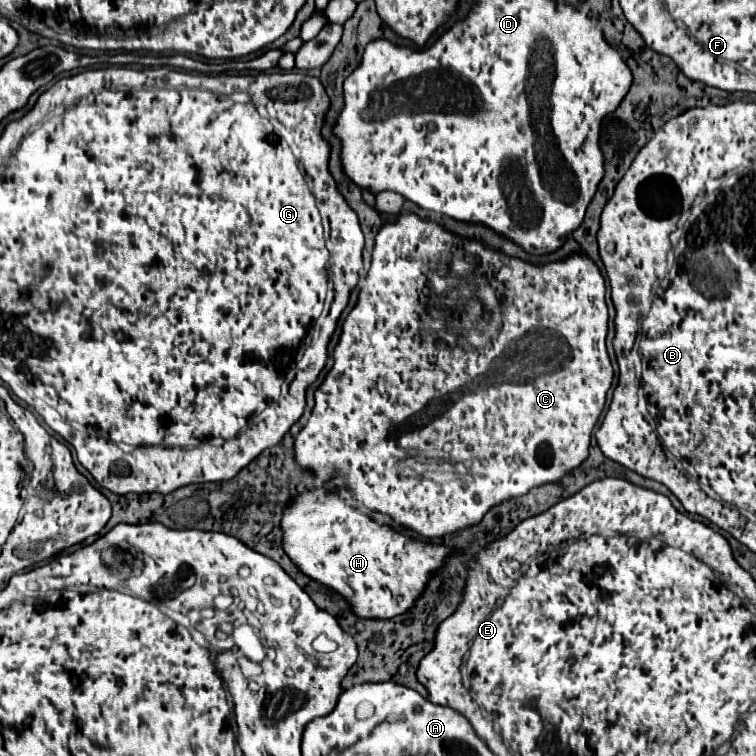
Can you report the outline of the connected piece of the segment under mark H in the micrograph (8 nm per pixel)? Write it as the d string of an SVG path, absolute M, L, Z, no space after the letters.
M313 487L295 493L281 517L283 551L301 573L341 595L361 619L393 619L409 611L453 547L399 535L355 511L333 491Z

